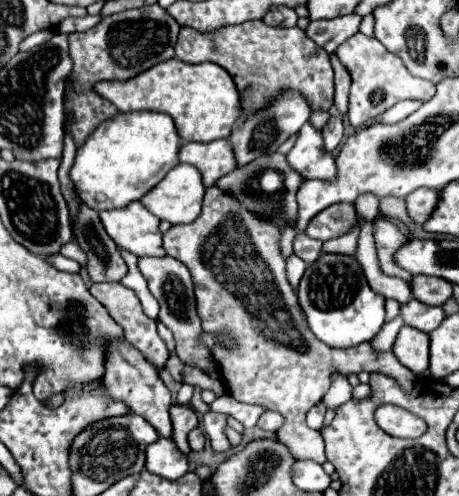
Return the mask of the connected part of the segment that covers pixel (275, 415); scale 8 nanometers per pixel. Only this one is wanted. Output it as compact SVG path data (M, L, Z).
M264 412L258 420L258 426L264 428L264 430L270 430L270 432L276 432L280 426L284 424L284 416L280 416L280 412Z

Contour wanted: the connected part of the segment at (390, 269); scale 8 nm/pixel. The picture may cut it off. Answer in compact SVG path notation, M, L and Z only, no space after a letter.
M378 218L373 222L373 236L382 272L388 276L398 276L402 280L410 280L412 274L408 274L404 268L400 268L394 260L395 252L408 242L406 234L385 218Z

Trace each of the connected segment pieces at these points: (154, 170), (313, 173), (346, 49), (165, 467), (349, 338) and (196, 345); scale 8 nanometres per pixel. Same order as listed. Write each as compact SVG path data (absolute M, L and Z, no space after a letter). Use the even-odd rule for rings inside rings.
M128 112L100 124L94 134L78 148L70 178L76 194L86 206L94 210L126 208L130 202L140 200L150 192L174 166L180 164L178 152L182 138L168 114L160 112ZM110 204L110 206L106 206ZM122 204L122 206L120 206Z
M306 122L296 138L294 148L288 152L288 164L302 174L302 178L332 180L336 176L336 164L330 152L324 152L322 132Z
M356 34L350 40L346 40L338 50L336 50L338 58L342 60L342 64L348 68L350 76L352 76L352 90L350 90L350 108L348 108L348 118L352 126L360 126L372 118L376 118L378 114L382 114L384 110L388 110L390 106L394 106L400 100L420 100L426 102L434 96L436 86L428 80L420 80L416 76L412 76L402 60L388 52L376 38L368 38L364 34Z
M158 438L146 448L146 470L166 480L178 480L188 472L188 456L182 454L172 438Z
M326 254L320 256L304 272L298 286L300 306L306 312L310 330L328 346L350 348L352 344L370 342L384 326L384 296L378 296L368 288L364 272L354 256ZM324 278L326 278L326 304L324 304ZM342 342L352 342L344 344Z
M142 256L142 258L138 258L138 270L146 278L148 288L154 294L154 298L160 302L160 322L164 322L174 332L176 352L182 358L182 362L206 370L208 364L210 364L210 358L208 358L206 346L200 342L202 326L200 326L198 314L196 314L194 284L192 284L188 268L180 260L176 260L172 256L162 256L162 258L158 258L158 256Z

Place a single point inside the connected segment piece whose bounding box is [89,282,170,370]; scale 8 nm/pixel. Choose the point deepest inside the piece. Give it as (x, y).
(123, 306)

